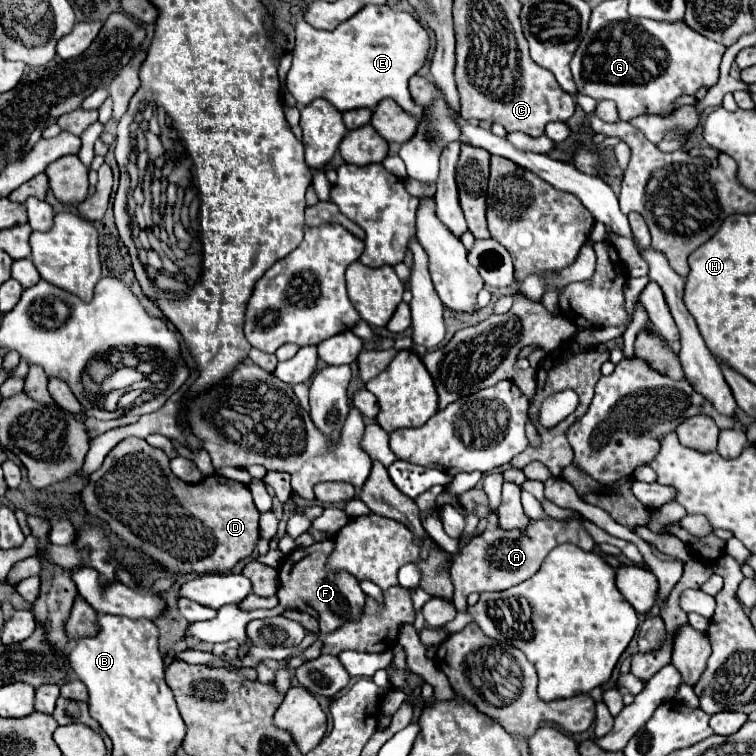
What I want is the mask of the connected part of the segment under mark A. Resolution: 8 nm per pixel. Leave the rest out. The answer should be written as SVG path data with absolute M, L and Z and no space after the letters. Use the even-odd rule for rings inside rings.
M574 514L566 520L554 520L554 518L544 518L534 524L530 524L524 532L508 532L502 528L486 530L480 536L474 536L454 558L450 574L452 574L452 584L454 584L454 606L458 610L467 608L468 594L472 592L500 592L508 590L530 576L534 576L544 562L544 558L550 554L560 544L572 542L580 546L582 550L592 550L594 540L588 536L586 528L582 526L582 516Z

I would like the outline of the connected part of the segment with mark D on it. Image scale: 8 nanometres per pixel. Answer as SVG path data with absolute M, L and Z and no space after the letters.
M130 438L116 444L106 456L104 464L90 474L90 482L82 492L82 502L92 516L102 518L120 540L128 546L142 550L156 562L166 566L172 574L206 574L206 572L228 572L238 560L252 556L256 548L258 532L258 510L252 502L250 488L236 480L228 480L220 474L206 476L198 484L186 484L170 470L168 456L152 448L142 438Z

